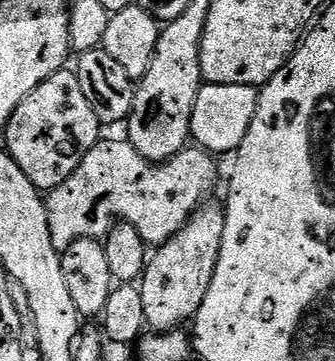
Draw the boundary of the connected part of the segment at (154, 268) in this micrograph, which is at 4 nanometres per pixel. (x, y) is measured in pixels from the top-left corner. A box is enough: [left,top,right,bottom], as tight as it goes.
[138,201,226,331]

